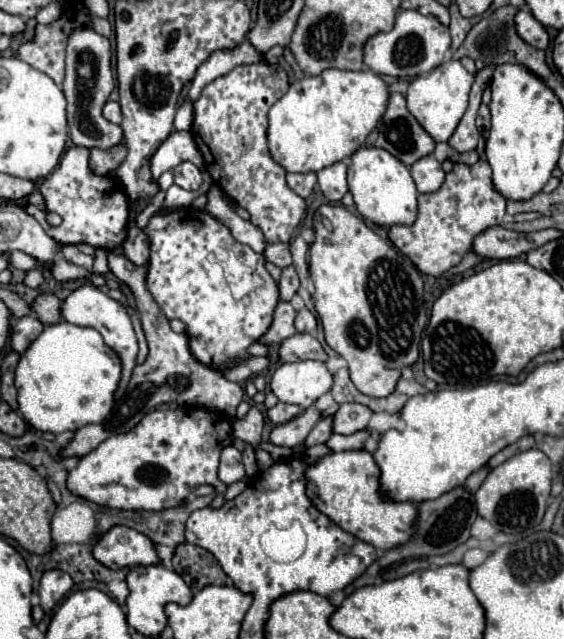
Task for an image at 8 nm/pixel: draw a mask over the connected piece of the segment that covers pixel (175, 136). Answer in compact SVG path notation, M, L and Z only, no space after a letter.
M172 132L162 144L160 148L156 150L156 154L152 156L152 164L150 164L150 170L152 170L152 178L154 182L160 178L162 172L166 170L172 170L174 166L182 164L182 162L194 162L198 168L204 166L204 160L202 160L202 154L198 150L198 146L194 144L194 138L190 132Z

